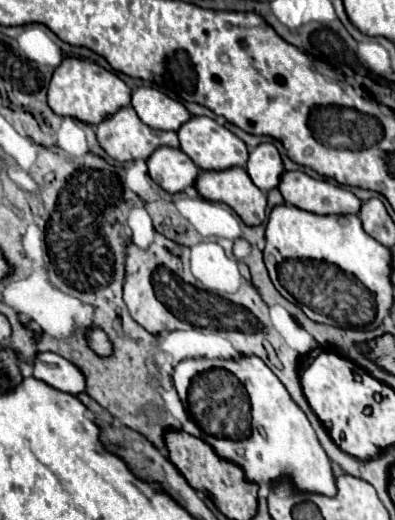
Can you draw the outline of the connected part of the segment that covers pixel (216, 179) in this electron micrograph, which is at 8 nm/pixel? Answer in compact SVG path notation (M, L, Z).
M230 167L230 169L222 169L222 171L204 171L202 169L198 173L194 187L204 199L230 205L242 217L242 221L246 225L260 225L266 219L266 195L250 181L244 167Z

